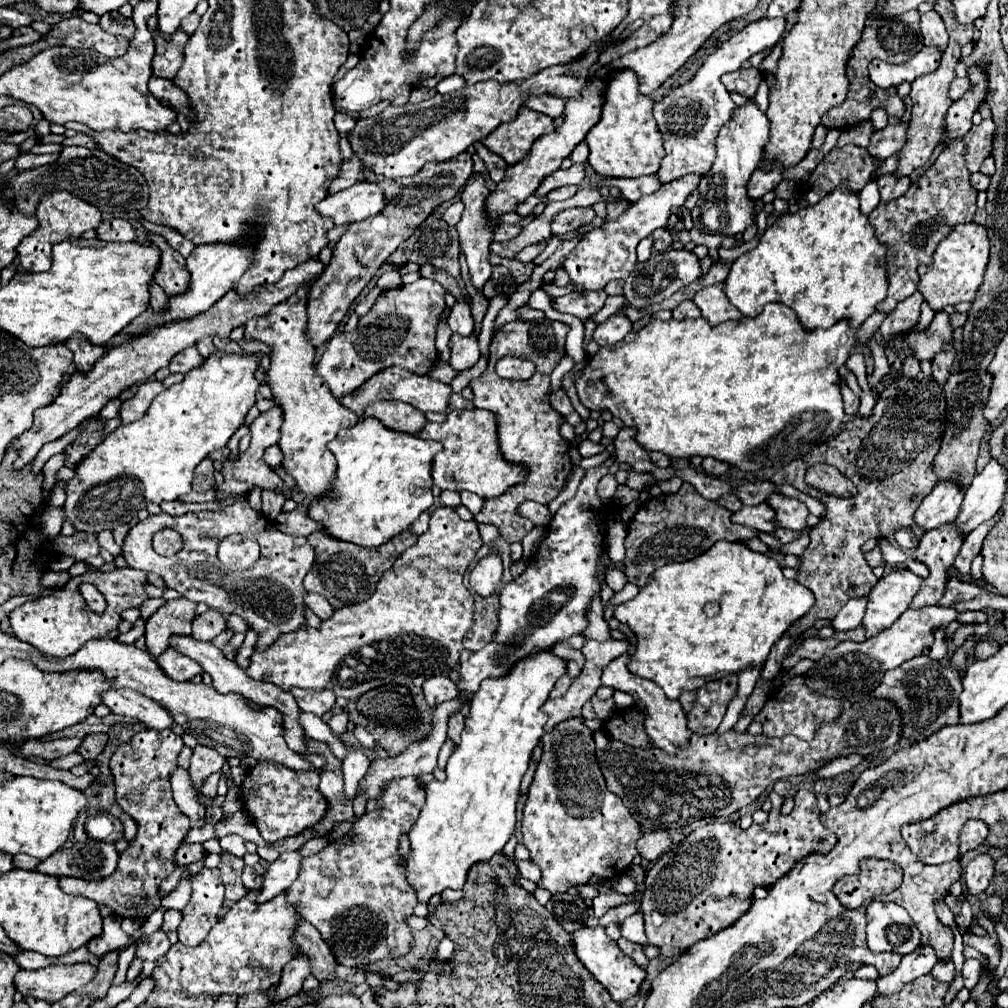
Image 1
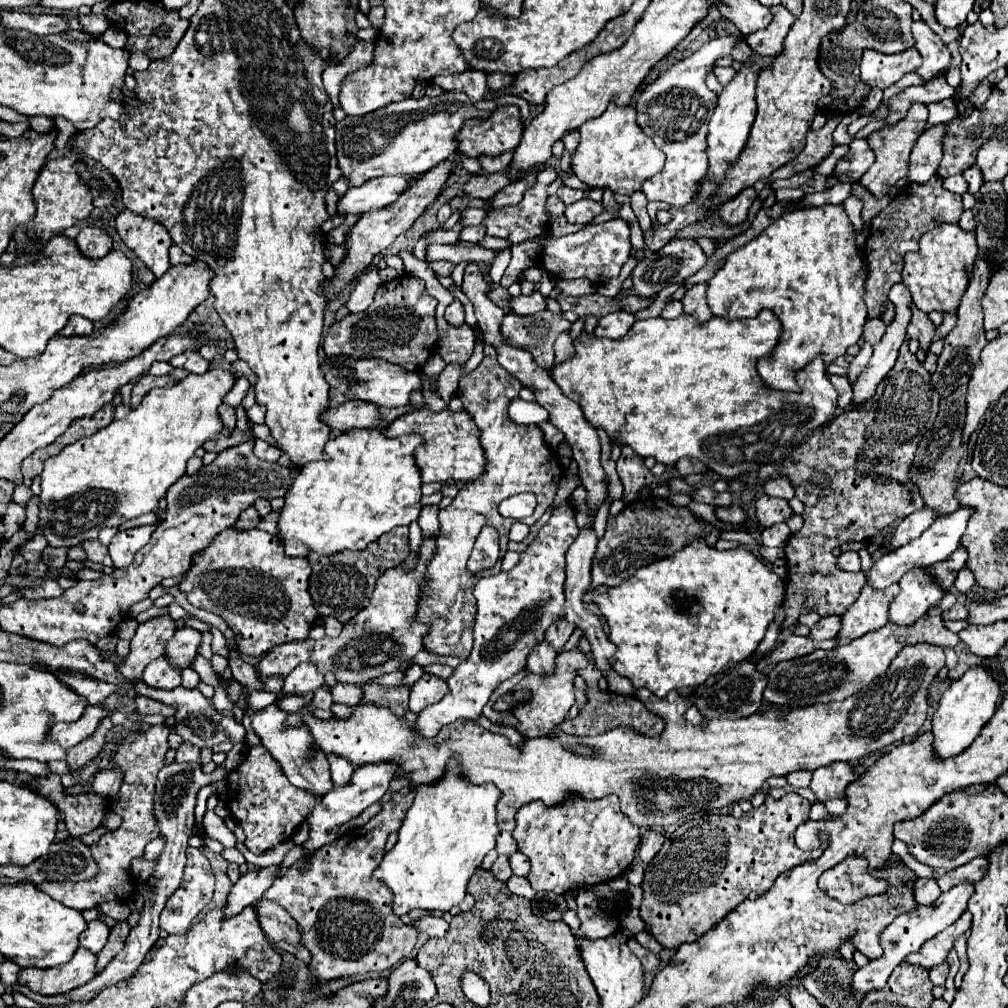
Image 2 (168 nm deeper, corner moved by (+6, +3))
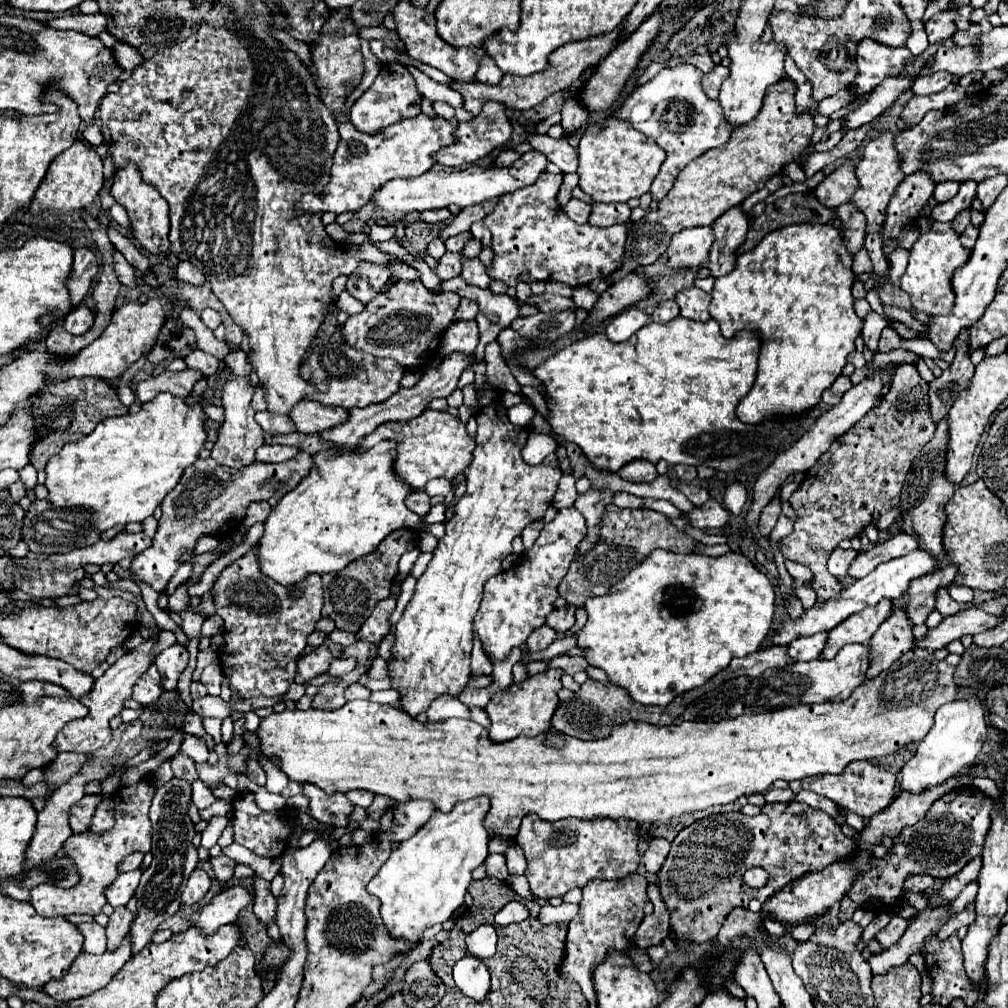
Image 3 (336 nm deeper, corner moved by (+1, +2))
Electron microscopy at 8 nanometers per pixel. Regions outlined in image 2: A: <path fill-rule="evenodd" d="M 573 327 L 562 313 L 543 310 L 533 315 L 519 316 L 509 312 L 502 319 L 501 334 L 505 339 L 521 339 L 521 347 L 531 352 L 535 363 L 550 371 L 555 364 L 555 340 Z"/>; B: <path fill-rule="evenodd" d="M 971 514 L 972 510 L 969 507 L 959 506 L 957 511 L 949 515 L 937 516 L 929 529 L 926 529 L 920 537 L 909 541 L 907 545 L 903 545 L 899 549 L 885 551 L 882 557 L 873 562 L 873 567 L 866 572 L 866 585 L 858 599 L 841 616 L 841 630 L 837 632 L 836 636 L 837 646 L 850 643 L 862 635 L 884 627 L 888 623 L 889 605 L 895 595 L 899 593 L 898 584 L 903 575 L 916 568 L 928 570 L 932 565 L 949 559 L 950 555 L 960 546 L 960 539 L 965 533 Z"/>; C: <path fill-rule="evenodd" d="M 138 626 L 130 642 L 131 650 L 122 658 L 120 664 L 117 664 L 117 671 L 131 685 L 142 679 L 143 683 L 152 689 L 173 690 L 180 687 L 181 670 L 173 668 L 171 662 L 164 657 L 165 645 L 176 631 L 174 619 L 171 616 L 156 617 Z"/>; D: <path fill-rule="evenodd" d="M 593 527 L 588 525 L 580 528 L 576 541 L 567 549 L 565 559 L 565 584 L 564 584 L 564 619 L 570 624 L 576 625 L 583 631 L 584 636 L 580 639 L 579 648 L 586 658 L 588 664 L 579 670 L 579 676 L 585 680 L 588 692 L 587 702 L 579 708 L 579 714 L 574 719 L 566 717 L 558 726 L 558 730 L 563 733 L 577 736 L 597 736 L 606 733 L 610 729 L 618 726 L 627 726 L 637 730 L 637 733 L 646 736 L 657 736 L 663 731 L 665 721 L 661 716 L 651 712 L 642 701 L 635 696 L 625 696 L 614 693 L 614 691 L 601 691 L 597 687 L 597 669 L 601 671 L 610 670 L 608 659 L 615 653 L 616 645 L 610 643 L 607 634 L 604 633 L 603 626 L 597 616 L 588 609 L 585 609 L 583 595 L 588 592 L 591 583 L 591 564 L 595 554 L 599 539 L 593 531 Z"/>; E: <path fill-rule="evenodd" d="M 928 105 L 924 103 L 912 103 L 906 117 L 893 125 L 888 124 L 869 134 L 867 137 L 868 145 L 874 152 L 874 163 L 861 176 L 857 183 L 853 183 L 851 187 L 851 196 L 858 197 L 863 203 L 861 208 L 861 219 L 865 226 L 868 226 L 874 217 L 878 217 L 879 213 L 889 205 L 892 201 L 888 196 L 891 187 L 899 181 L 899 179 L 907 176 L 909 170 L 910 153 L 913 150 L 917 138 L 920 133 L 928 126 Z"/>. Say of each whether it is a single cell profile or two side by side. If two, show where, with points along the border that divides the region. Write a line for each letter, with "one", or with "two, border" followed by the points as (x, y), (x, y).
A: one
B: two, border (866, 584), (873, 588), (884, 588), (893, 583), (897, 584)
C: two, border (163, 656), (161, 655), (153, 660), (143, 670), (141, 678)
D: two, border (584, 636), (590, 646), (591, 655), (597, 668)
E: two, border (857, 182), (862, 184), (874, 196), (887, 196)

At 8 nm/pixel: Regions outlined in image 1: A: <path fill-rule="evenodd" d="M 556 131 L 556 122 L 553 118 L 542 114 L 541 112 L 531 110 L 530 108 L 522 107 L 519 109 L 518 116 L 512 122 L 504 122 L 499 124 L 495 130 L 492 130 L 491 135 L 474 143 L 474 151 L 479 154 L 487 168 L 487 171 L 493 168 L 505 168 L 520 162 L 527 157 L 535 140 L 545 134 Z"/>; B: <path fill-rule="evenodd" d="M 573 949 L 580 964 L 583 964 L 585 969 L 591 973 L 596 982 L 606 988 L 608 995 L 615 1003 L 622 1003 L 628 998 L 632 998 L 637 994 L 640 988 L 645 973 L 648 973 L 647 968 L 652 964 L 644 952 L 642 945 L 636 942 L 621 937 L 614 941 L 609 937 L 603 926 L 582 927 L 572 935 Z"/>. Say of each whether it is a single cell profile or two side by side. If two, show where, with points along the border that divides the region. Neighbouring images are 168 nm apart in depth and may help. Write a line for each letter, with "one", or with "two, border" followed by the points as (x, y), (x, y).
A: two, border (482, 141), (486, 147), (494, 151), (508, 164)
B: two, border (617, 941), (616, 944), (620, 949), (637, 964), (646, 969)

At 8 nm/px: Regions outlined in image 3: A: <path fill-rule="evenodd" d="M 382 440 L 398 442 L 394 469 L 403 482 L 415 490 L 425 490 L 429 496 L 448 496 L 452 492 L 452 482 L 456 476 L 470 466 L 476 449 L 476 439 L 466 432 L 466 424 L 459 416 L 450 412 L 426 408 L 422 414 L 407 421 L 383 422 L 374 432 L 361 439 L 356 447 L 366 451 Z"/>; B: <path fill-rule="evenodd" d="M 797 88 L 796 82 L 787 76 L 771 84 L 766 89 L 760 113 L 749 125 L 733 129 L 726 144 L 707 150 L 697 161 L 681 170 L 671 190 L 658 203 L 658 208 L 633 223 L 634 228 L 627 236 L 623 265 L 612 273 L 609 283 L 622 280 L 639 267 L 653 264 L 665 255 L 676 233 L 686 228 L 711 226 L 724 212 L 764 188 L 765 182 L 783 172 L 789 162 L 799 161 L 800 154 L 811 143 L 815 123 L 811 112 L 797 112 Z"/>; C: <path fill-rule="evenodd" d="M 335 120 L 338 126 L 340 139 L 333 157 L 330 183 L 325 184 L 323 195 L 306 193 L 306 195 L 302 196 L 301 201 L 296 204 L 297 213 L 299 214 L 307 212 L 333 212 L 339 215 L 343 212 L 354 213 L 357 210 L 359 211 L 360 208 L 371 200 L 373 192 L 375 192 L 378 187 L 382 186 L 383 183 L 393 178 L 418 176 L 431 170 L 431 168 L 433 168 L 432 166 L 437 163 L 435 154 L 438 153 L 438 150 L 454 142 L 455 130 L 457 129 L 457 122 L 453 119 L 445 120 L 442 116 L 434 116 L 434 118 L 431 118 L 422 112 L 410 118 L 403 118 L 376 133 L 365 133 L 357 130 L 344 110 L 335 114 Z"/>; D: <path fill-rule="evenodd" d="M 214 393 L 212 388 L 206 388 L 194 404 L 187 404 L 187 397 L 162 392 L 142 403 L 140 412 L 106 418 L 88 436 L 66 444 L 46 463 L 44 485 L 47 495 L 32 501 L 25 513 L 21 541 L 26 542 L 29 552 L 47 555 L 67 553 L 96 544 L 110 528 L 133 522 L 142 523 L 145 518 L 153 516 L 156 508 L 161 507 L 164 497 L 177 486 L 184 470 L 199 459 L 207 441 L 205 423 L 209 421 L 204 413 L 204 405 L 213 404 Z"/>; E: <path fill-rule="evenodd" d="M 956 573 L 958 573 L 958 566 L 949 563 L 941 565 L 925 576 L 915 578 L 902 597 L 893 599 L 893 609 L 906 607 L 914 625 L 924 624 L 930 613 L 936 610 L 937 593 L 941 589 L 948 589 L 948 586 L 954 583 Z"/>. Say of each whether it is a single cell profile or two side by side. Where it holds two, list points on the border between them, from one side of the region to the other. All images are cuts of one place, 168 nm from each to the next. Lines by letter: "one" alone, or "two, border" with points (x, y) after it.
A: two, border (450, 480), (437, 478), (431, 480), (423, 489)
B: one
C: one
D: one
E: one

